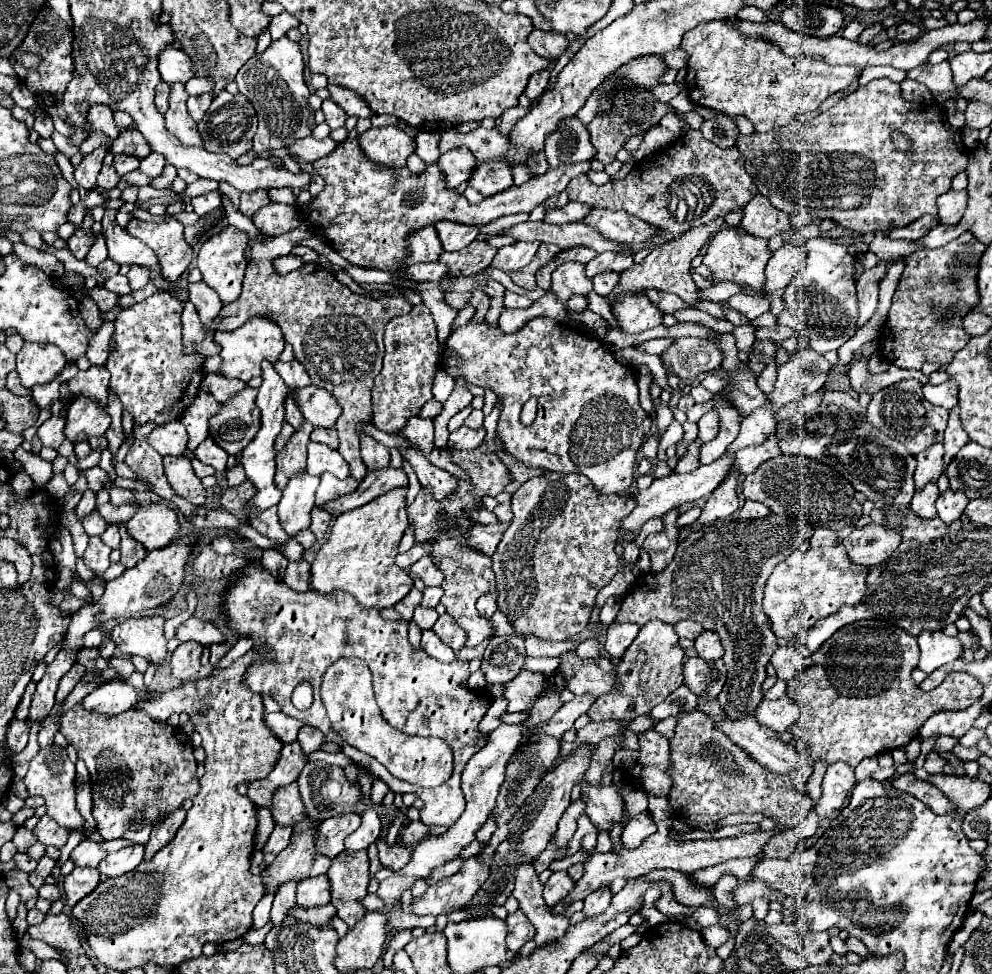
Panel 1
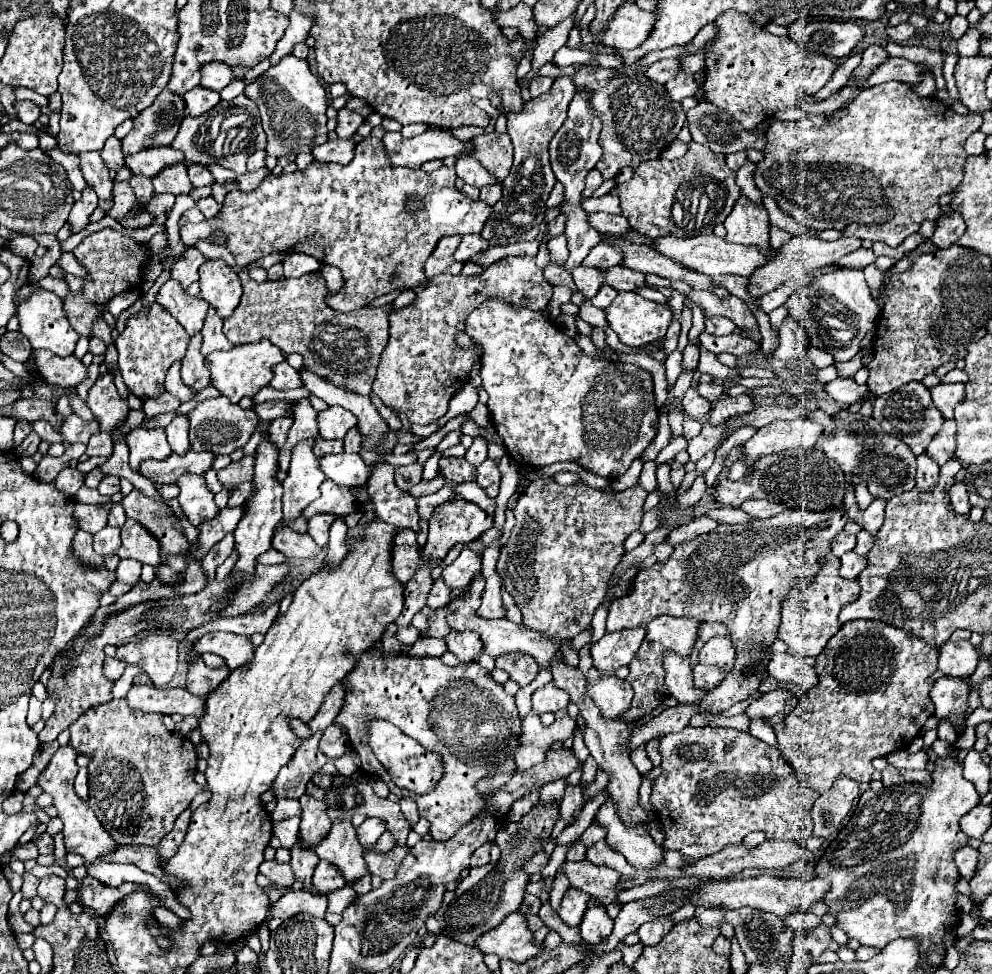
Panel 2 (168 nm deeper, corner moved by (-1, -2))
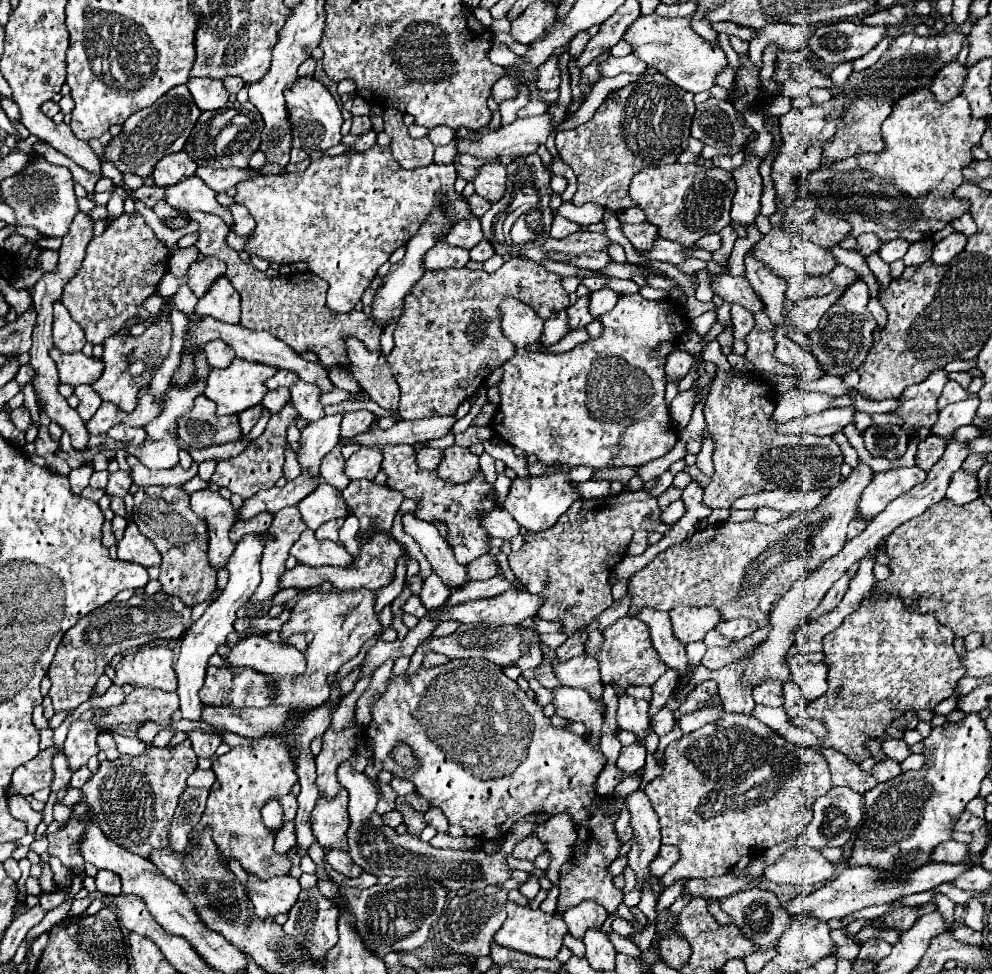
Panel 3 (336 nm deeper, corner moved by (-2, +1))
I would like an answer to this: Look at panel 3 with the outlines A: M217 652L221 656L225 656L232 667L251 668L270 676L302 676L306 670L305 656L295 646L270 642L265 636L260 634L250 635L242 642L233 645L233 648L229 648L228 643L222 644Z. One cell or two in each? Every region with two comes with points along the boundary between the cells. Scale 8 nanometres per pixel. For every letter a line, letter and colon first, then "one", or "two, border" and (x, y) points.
A: one

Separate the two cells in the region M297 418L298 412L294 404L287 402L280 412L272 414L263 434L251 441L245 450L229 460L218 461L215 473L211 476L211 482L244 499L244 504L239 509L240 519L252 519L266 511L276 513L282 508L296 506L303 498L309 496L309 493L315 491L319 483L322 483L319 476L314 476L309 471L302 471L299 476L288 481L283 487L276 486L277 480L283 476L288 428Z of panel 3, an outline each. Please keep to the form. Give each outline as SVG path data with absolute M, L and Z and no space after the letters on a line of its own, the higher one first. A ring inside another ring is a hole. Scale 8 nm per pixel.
M290 401L287 402L280 412L272 414L263 434L251 441L245 450L237 456L229 458L229 460L218 461L215 473L211 476L211 482L226 488L232 494L239 495L244 500L255 496L261 490L276 486L277 480L283 476L288 428L297 418L298 412L294 408L294 404Z
M302 471L294 480L288 481L283 487L273 486L271 489L261 490L255 496L244 500L239 509L239 518L246 520L257 517L263 512L276 513L282 508L296 506L309 493L322 483L319 476L309 471Z

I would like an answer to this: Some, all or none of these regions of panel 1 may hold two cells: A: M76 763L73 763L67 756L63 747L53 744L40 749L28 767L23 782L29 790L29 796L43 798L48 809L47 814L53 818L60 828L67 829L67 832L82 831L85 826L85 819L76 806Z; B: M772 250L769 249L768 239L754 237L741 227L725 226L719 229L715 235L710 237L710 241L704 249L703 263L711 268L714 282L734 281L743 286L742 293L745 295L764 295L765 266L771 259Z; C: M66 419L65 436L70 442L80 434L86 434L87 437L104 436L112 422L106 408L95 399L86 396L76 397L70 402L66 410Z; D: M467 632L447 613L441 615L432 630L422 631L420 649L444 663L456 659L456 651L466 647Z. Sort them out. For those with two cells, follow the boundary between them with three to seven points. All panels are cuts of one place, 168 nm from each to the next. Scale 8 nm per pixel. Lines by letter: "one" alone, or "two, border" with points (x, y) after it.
A: one
B: one
C: one
D: two, border (432, 629), (443, 641), (454, 652)

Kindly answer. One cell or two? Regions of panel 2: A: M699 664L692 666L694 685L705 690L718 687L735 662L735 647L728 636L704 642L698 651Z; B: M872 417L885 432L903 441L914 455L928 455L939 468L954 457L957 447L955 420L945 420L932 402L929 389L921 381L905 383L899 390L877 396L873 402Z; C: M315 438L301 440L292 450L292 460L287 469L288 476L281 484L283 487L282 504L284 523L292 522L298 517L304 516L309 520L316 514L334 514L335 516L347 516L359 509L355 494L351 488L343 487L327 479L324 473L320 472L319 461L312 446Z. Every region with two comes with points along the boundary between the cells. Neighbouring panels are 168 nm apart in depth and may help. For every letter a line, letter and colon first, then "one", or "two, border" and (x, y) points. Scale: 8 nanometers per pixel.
A: two, border (699, 664), (716, 665), (726, 672)
B: two, border (945, 420), (927, 445), (925, 453)
C: two, border (326, 477), (319, 486), (320, 493), (302, 511), (302, 515)

